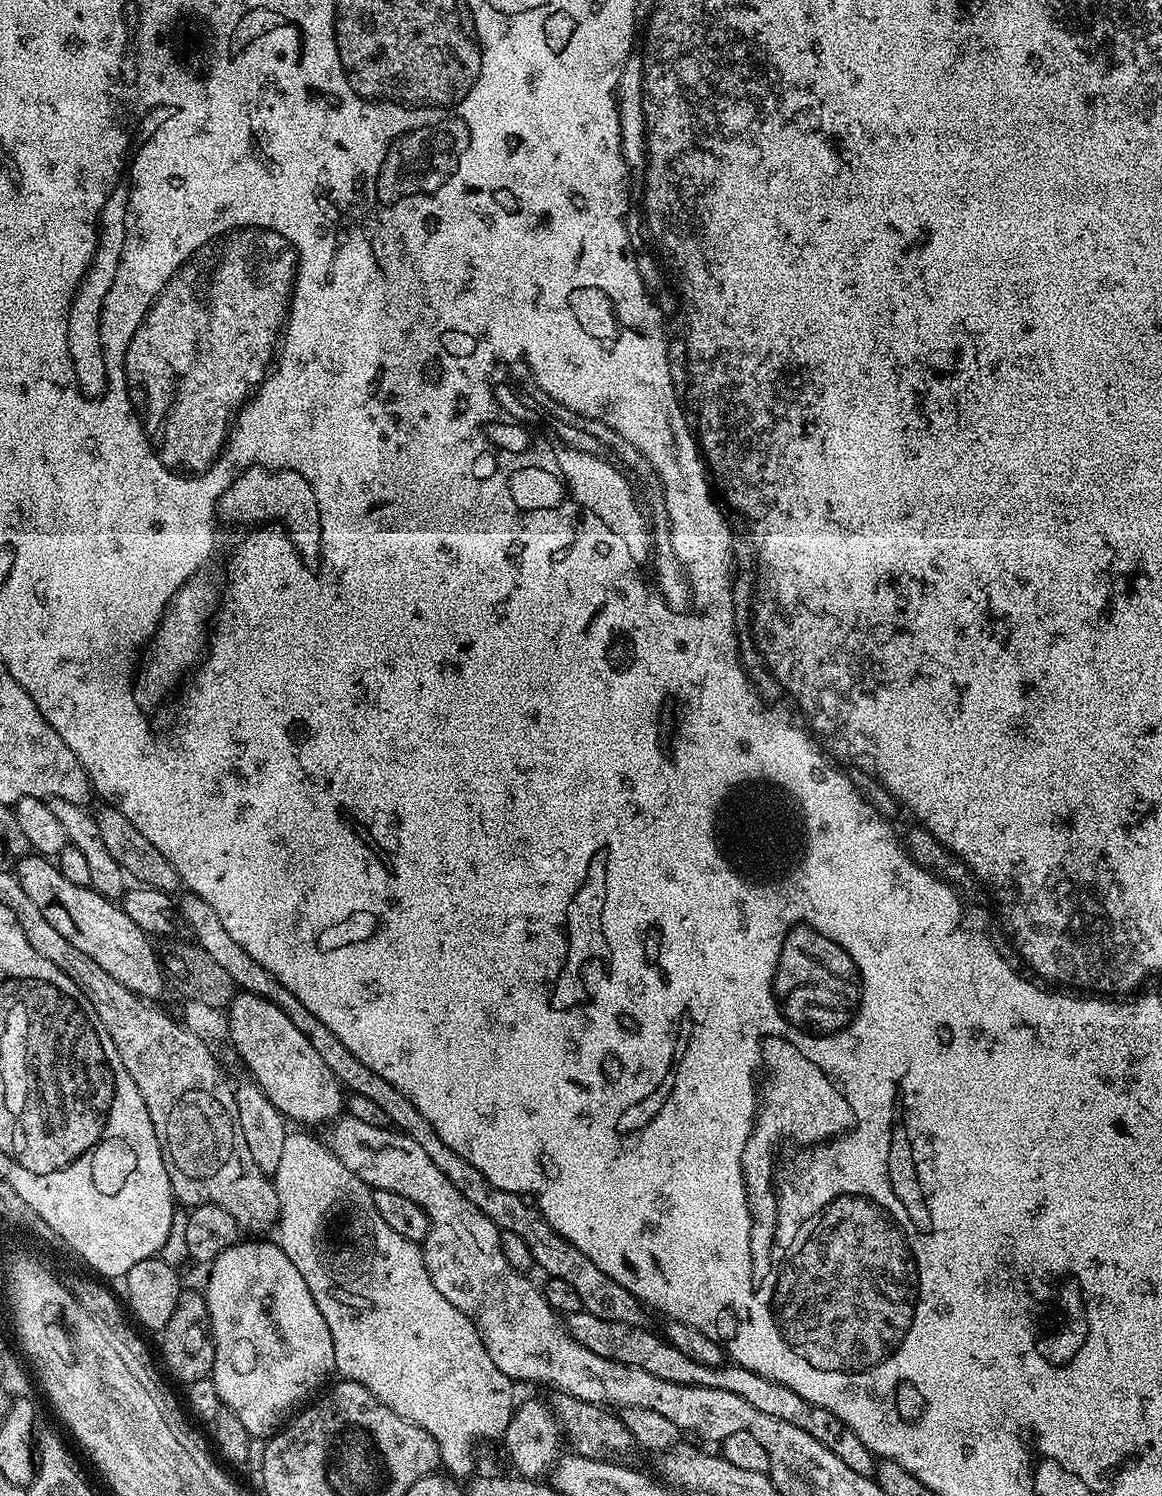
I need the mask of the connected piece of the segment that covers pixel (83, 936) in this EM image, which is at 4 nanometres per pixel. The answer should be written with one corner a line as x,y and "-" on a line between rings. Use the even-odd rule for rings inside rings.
29,854
19,857
15,864
14,874
18,878
22,890
26,890
30,902
34,902
34,906
38,906
38,910
42,910
42,918
46,918
46,922
50,922
50,926
54,926
54,930
58,930
58,934
62,934
62,938
66,938
66,942
70,942
70,946
75,946
76,949
82,950
82,954
94,958
94,962
98,962
98,966
102,966
102,970
106,970
106,974
110,974
110,978
122,982
122,986
126,986
126,990
130,990
136,996
141,996
143,1000
152,1002
155,1001
155,996
163,994
164,984
166,988
166,973
157,949
156,952
152,949
153,941
147,932
143,932
123,912
115,899
103,896
91,887
74,886
74,882
62,878
62,874
49,857

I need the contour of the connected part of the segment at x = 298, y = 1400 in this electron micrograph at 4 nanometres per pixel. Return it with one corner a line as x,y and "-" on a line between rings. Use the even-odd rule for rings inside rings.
248,1238
239,1244
230,1246
225,1252
218,1254
218,1258
212,1261
207,1272
208,1288
203,1289
203,1294
204,1301
208,1304
212,1341
216,1343
214,1366
212,1367
210,1378
218,1390
221,1405
238,1416
238,1421
242,1422
251,1437
271,1437
285,1427
286,1421
297,1409
309,1403
310,1397
308,1395
316,1391
316,1393
319,1393
325,1387
324,1379
336,1372
334,1338
330,1338
330,1326
326,1326
326,1318
322,1318
321,1312
318,1311
318,1306
314,1303
314,1294
310,1294
310,1286
306,1286
306,1281
302,1279
302,1274
298,1274
298,1266
294,1266
294,1262
290,1262
290,1258
286,1258
286,1254
280,1249
279,1243
272,1241
271,1244
268,1238

